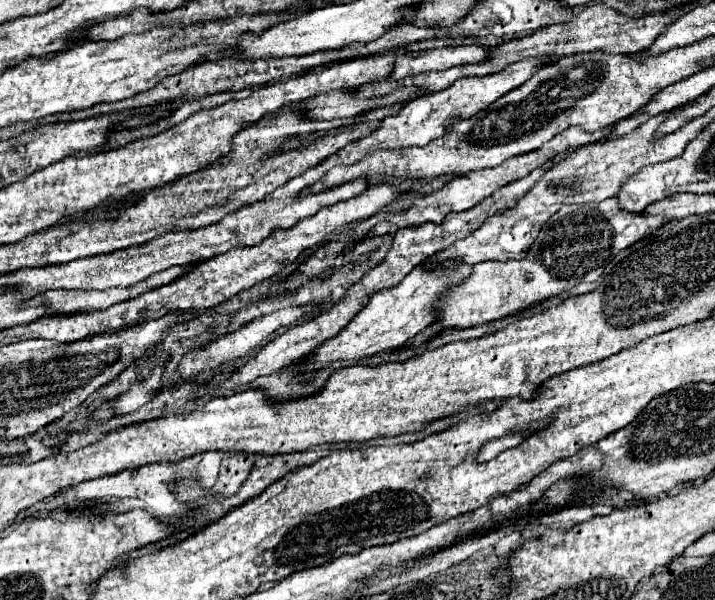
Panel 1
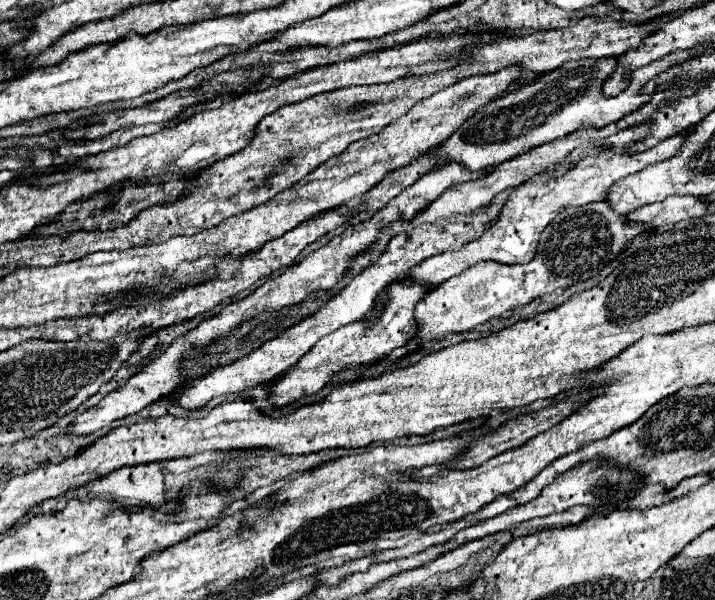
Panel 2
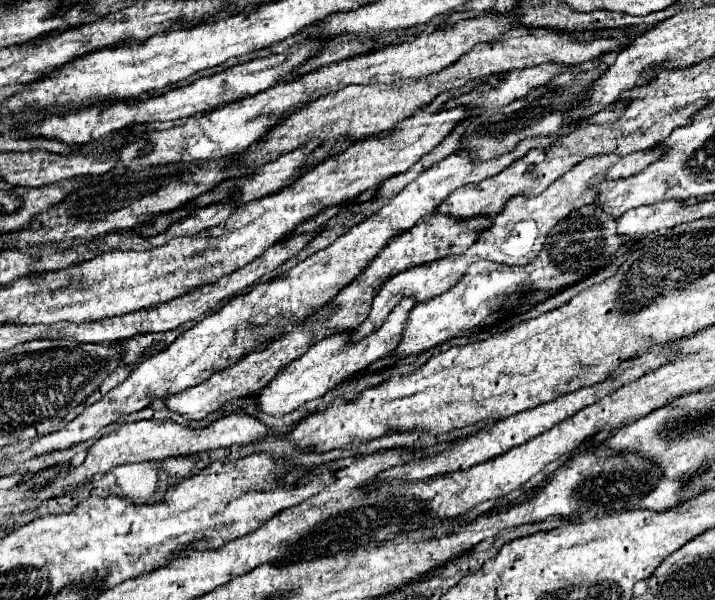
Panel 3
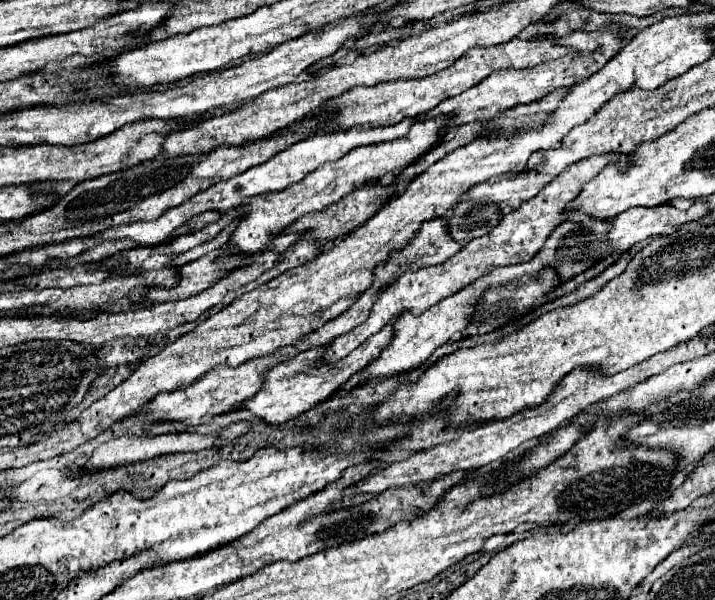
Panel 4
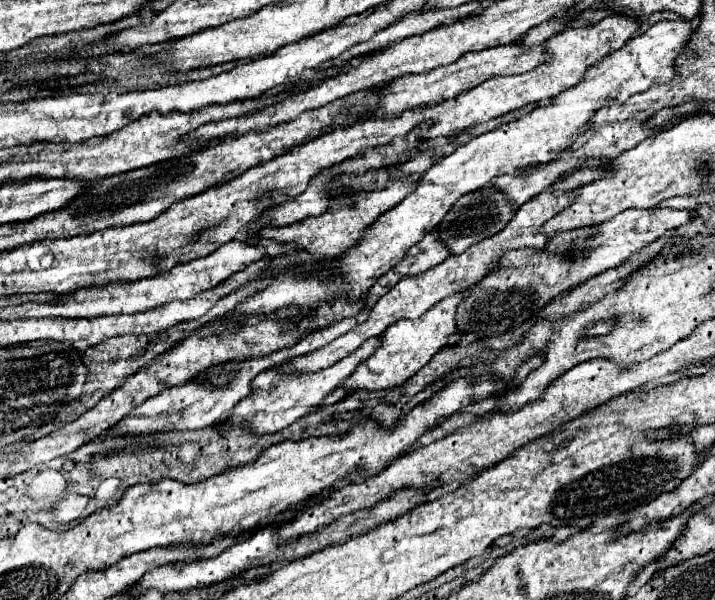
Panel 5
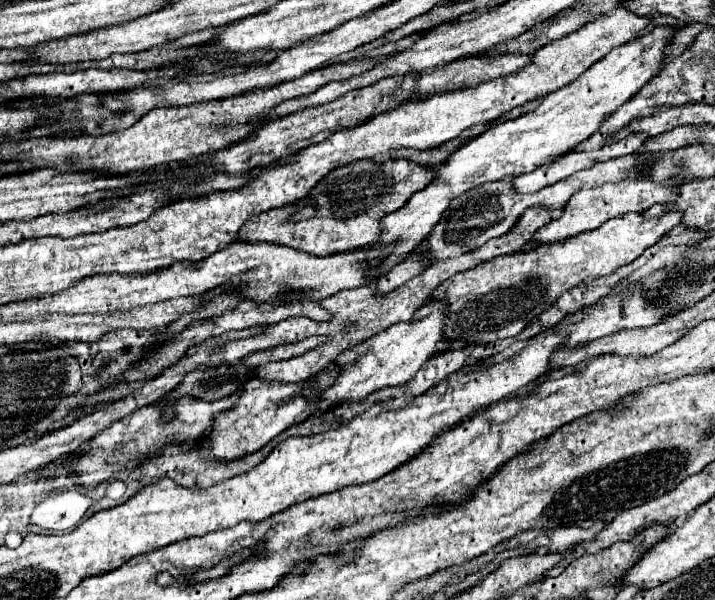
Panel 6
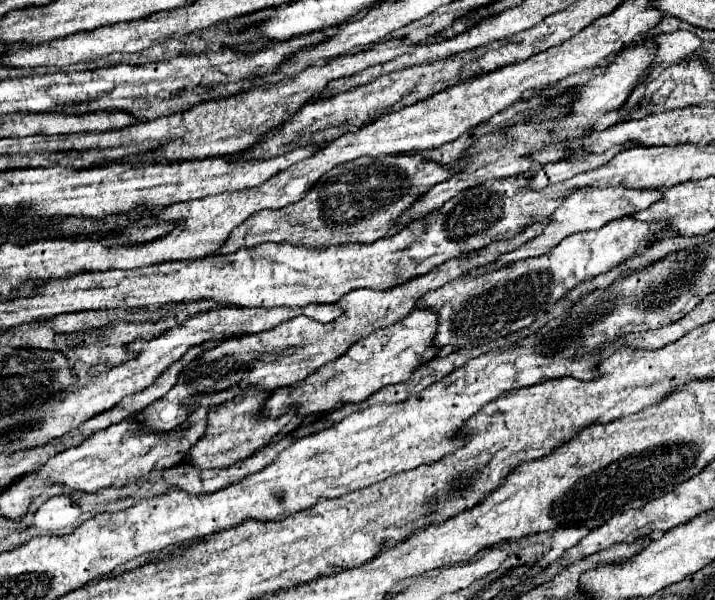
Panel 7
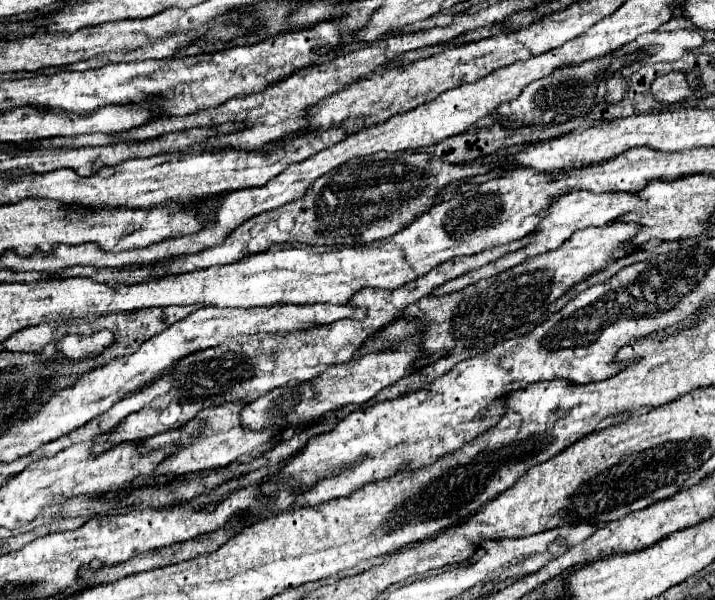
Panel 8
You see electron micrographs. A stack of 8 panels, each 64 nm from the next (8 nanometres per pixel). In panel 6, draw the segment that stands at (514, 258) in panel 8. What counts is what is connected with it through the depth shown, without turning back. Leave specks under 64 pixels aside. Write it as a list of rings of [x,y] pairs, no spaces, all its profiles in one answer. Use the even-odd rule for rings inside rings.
[[[636,176],[634,180],[620,180],[616,184],[602,184],[600,188],[590,188],[590,190],[578,190],[568,204],[562,210],[562,216],[548,222],[536,236],[534,236],[534,244],[524,246],[524,250],[534,248],[536,244],[552,244],[552,242],[560,242],[566,240],[570,236],[576,236],[580,232],[588,232],[588,230],[596,230],[600,224],[604,224],[610,218],[622,216],[626,212],[644,212],[654,204],[666,204],[666,202],[674,202],[676,196],[674,192],[678,192],[678,184],[654,184],[654,180],[646,180],[646,176]]]

